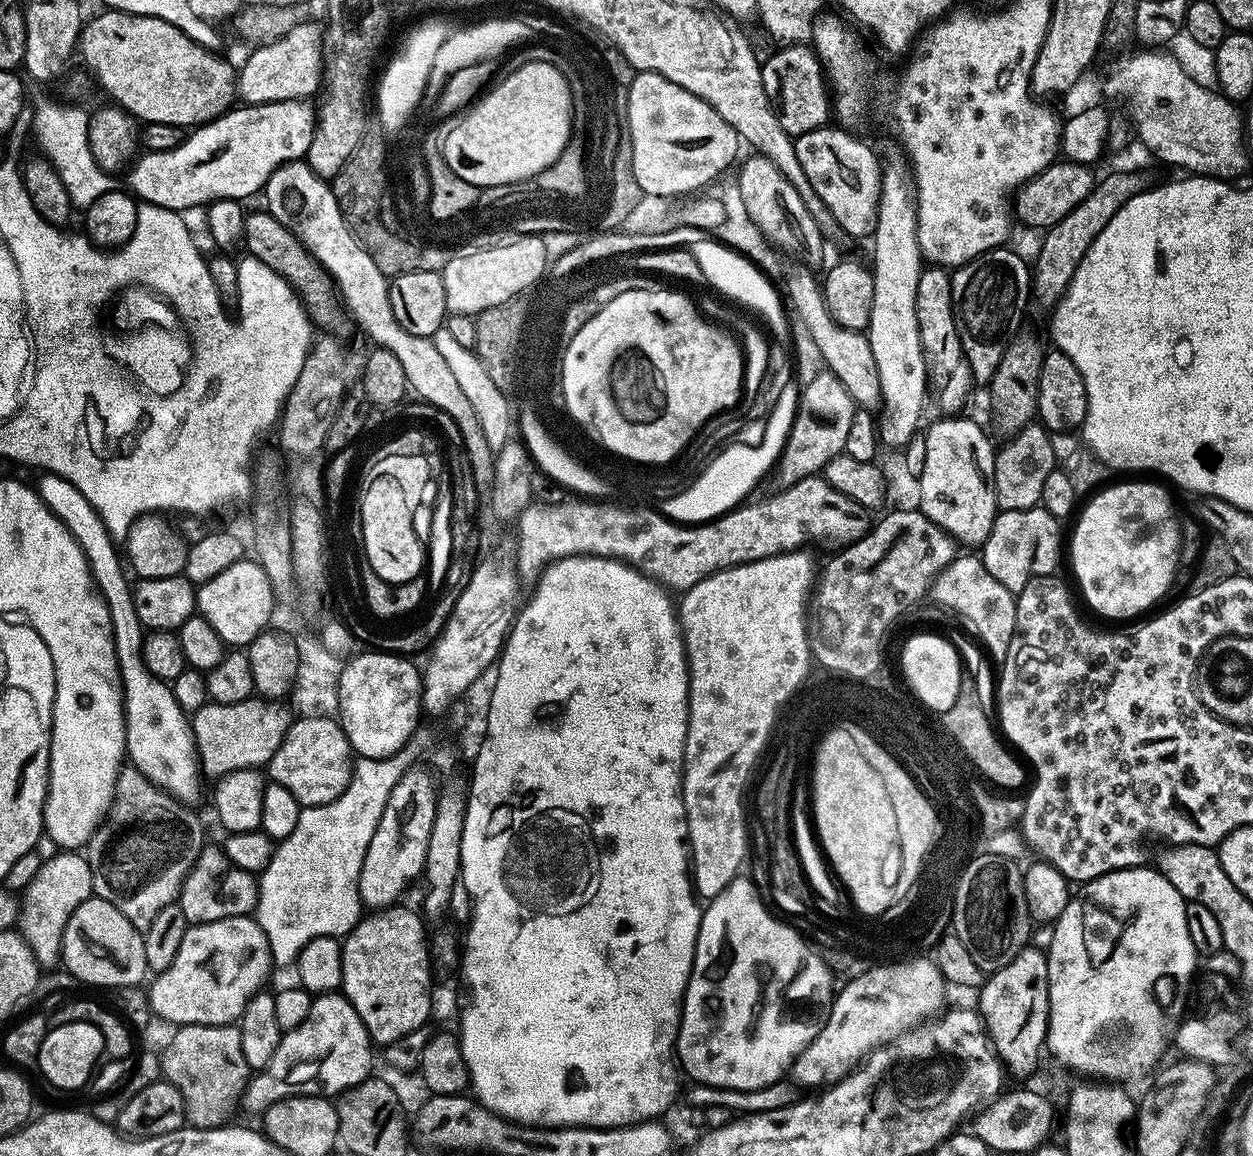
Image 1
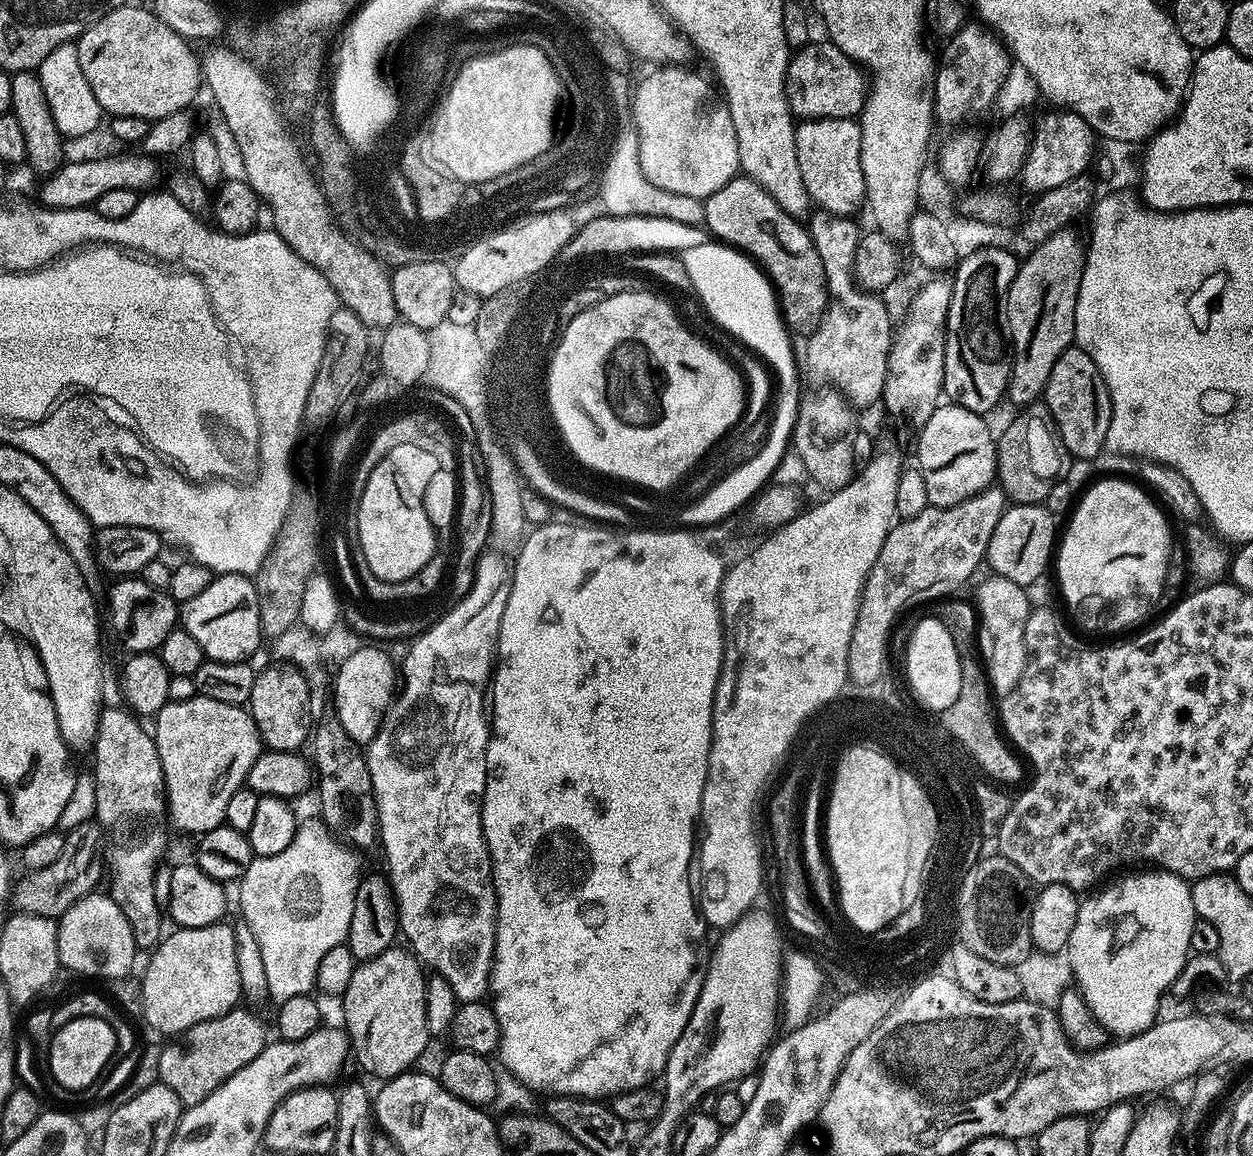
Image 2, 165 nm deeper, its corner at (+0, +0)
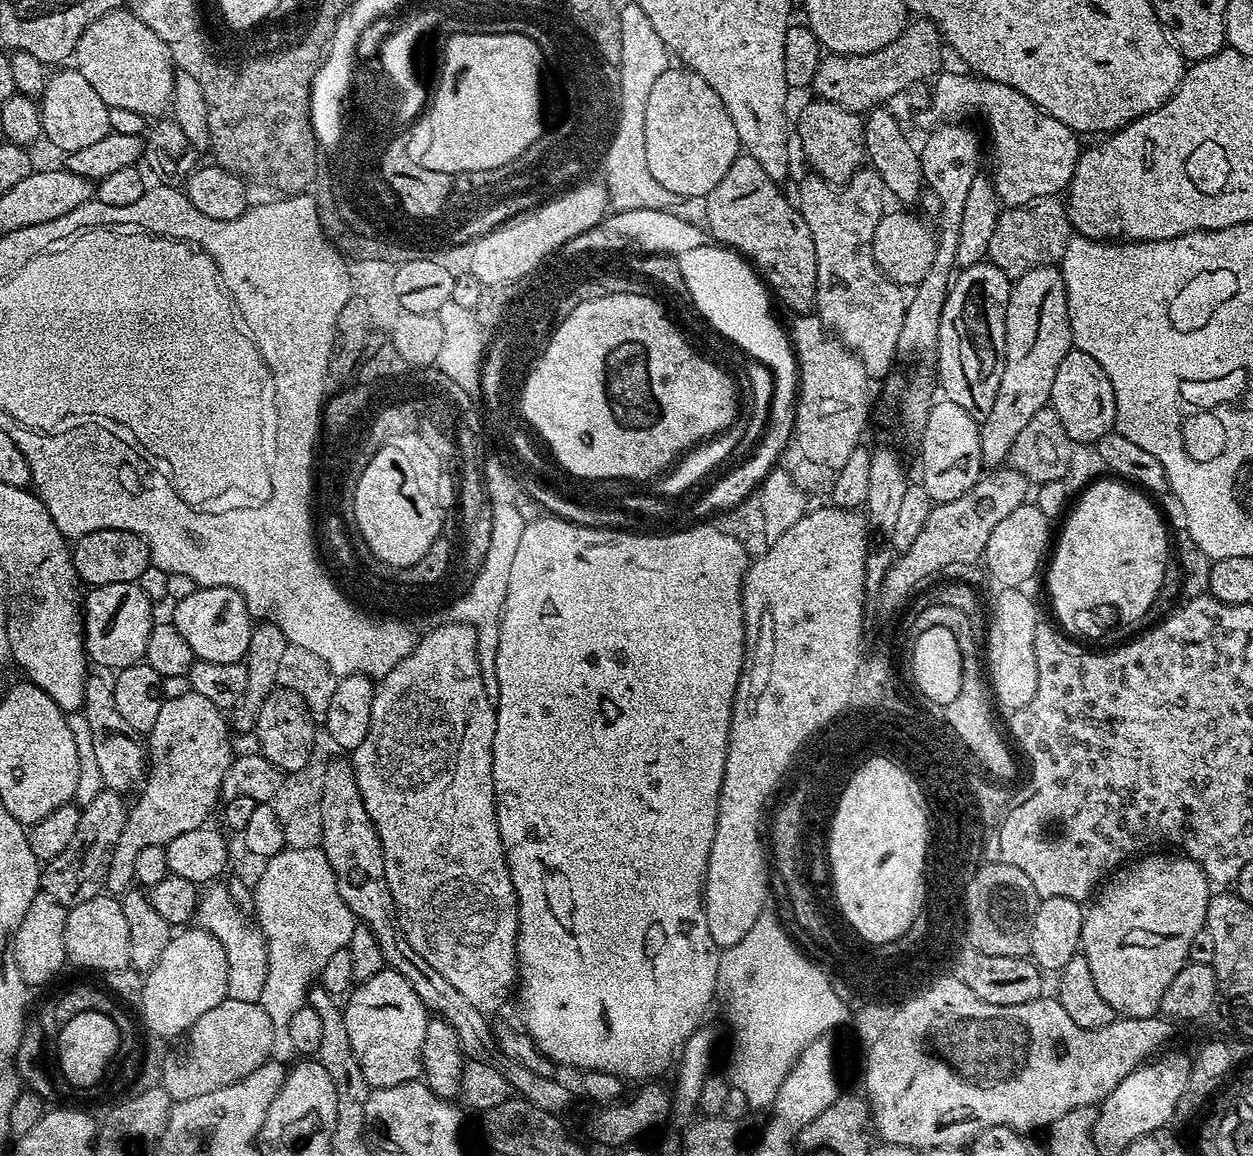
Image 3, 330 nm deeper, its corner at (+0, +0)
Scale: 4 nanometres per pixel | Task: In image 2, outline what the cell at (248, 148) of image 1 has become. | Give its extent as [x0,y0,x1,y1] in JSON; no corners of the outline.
[38,154,160,208]

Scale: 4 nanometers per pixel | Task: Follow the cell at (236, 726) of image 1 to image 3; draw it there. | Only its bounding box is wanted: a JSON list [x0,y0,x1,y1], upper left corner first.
[106,691,234,897]

